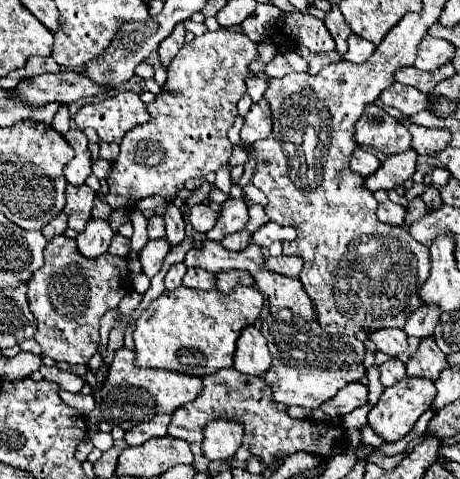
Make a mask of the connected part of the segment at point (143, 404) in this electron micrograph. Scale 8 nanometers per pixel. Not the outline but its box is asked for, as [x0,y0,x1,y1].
[89,348,203,432]

